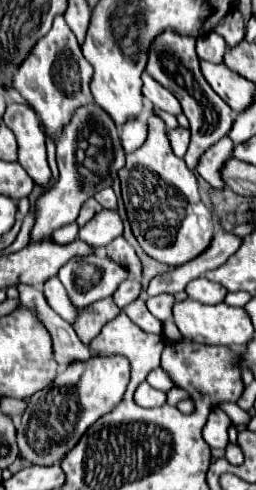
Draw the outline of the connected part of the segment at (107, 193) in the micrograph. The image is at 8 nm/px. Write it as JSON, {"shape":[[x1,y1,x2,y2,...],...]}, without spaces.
{"shape":[[113,188,101,190,99,194,95,194,95,200,97,200,99,204,103,204,105,208,109,208,109,210,115,210,115,208,117,208,117,196,115,196]]}

